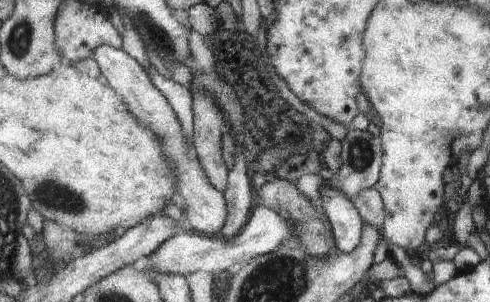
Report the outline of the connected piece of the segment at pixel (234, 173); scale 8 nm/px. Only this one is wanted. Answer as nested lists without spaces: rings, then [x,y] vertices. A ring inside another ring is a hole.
[[[235,138],[235,143],[237,144],[237,154],[235,155],[235,164],[234,167],[229,168],[228,177],[227,177],[227,188],[222,194],[227,200],[228,216],[224,227],[221,230],[221,236],[225,240],[230,238],[236,238],[240,236],[240,228],[248,224],[250,220],[250,212],[252,212],[252,200],[254,200],[255,189],[252,185],[251,171],[246,170],[245,157],[243,156],[240,145]]]

